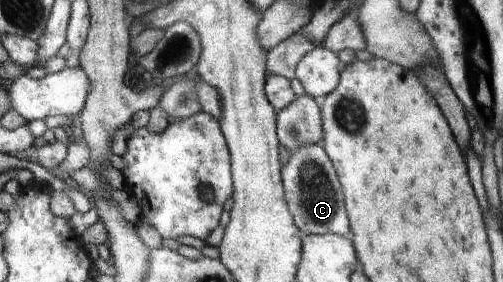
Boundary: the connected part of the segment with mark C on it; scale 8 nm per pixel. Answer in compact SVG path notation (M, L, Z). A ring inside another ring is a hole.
M308 144L291 152L283 163L283 186L286 187L286 199L289 211L303 234L339 234L350 238L349 215L346 213L345 195L333 163L322 145Z

